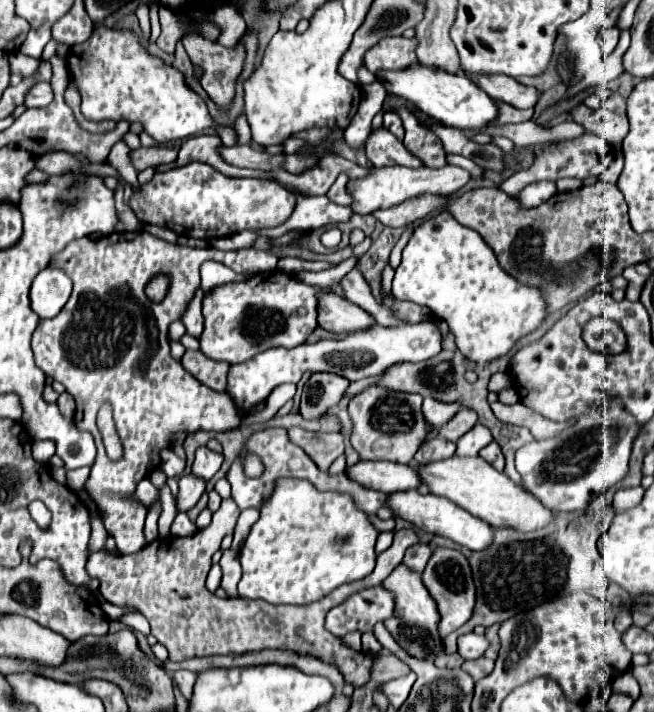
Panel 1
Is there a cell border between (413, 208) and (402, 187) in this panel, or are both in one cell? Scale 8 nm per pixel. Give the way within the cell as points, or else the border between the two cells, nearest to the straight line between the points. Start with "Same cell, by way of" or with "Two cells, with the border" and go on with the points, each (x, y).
Two cells, with the border (373, 214), (380, 209), (389, 209), (408, 199), (421, 197), (422, 195), (439, 195), (446, 198)

